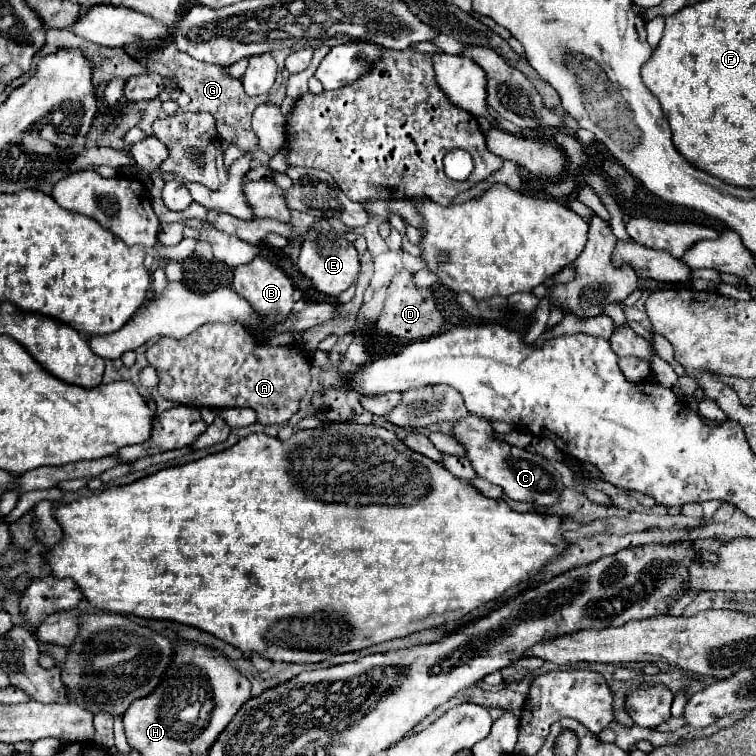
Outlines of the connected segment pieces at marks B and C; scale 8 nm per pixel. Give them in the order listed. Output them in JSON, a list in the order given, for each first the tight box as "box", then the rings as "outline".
[{"box":[232,257,295,323],"outline":[[[256,257],[256,259],[252,259],[248,265],[236,267],[236,269],[234,269],[232,287],[234,287],[234,291],[236,291],[238,295],[242,295],[244,299],[248,299],[250,305],[252,305],[262,317],[268,317],[270,323],[280,323],[280,321],[284,321],[284,317],[292,311],[292,305],[294,305],[292,293],[294,293],[295,287],[291,278],[286,277],[285,272],[279,266],[264,257]]]},{"box":[452,415,564,507],"outline":[[[468,415],[452,423],[452,437],[466,449],[466,459],[472,463],[478,477],[488,479],[494,485],[500,485],[504,493],[514,501],[530,501],[544,507],[550,507],[552,503],[556,503],[560,499],[560,493],[564,491],[560,473],[556,471],[556,467],[540,455],[514,447],[506,441],[492,439],[492,433],[494,433],[492,423],[476,415]]]}]

